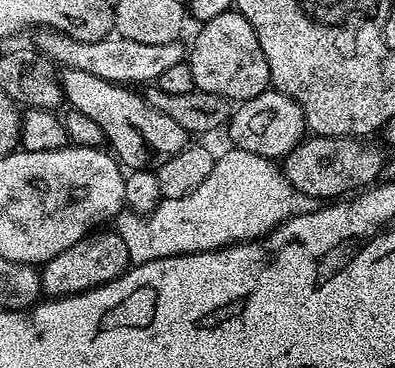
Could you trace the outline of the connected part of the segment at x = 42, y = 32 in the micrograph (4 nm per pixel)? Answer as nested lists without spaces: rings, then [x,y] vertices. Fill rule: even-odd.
[[[40,29],[34,45],[40,54],[46,54],[56,67],[89,72],[93,76],[101,76],[101,80],[114,82],[116,86],[138,87],[138,82],[158,83],[161,72],[169,72],[169,68],[184,61],[185,46],[182,41],[169,44],[137,44],[137,40],[125,40],[118,36],[108,36],[101,40],[85,42],[73,40],[71,36],[60,34],[58,30]]]

